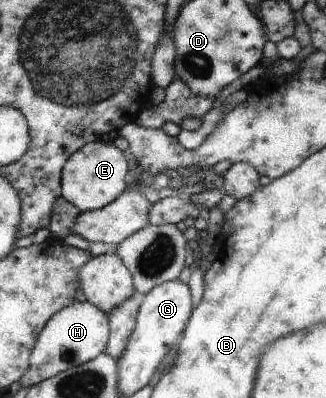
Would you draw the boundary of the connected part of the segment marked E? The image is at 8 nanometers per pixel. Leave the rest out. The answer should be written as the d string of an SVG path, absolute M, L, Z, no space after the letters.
M107 139L88 143L66 163L61 178L63 198L73 204L79 212L109 206L126 191L129 173L128 159L121 149L110 144Z

